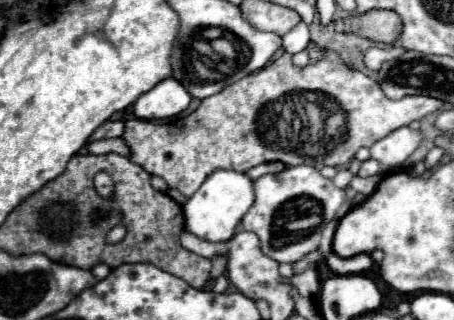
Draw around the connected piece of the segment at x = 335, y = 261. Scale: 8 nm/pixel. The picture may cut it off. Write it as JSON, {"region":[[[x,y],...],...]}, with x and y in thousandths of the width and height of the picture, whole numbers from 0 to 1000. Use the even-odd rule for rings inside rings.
{"region":[[[727,788],[718,819],[740,856],[793,856],[793,850],[819,838],[815,794],[784,794],[784,800],[771,800],[771,806],[749,806],[744,794]]]}

